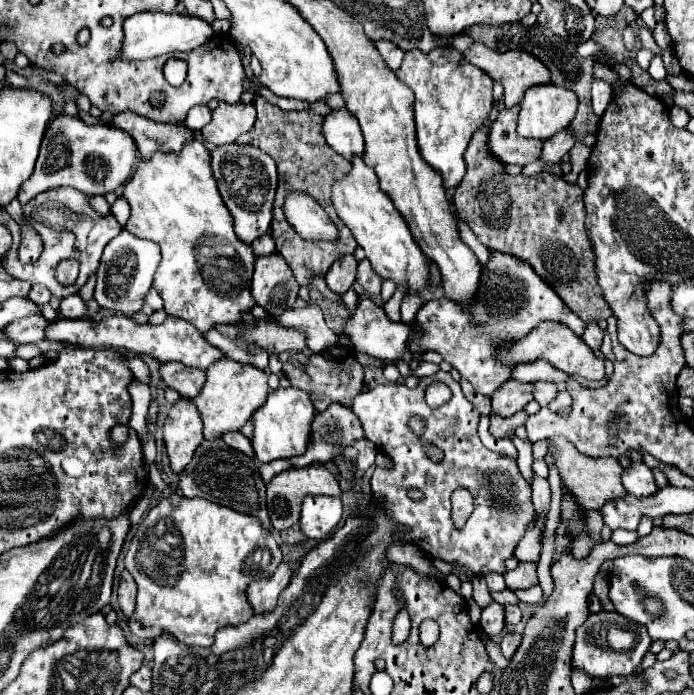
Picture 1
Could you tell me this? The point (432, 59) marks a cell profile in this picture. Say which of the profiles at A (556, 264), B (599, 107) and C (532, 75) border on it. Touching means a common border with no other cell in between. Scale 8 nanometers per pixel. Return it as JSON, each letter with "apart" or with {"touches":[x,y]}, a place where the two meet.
{"A":{"touches":[463,155]},"B":"apart","C":{"touches":[478,67]}}

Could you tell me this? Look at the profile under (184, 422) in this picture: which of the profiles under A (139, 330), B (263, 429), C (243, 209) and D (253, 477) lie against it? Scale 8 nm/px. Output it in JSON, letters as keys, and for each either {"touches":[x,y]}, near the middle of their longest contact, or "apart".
{"A":"apart","B":"apart","C":"apart","D":{"touches":[192,456]}}

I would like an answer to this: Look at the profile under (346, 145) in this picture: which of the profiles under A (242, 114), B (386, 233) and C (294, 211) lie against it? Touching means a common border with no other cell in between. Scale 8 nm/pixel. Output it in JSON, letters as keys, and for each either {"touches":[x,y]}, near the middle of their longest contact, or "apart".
{"A":"apart","B":{"touches":[356,155]},"C":"apart"}

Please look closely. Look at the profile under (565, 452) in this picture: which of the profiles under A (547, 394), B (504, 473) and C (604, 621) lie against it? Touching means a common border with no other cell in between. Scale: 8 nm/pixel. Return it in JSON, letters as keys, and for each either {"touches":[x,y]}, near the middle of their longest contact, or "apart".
{"A":"apart","B":"apart","C":"apart"}

